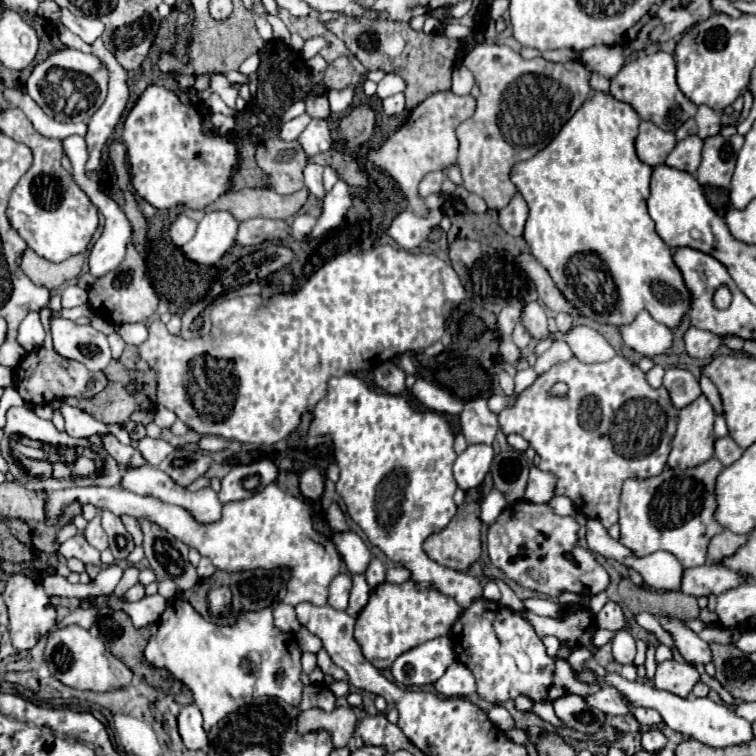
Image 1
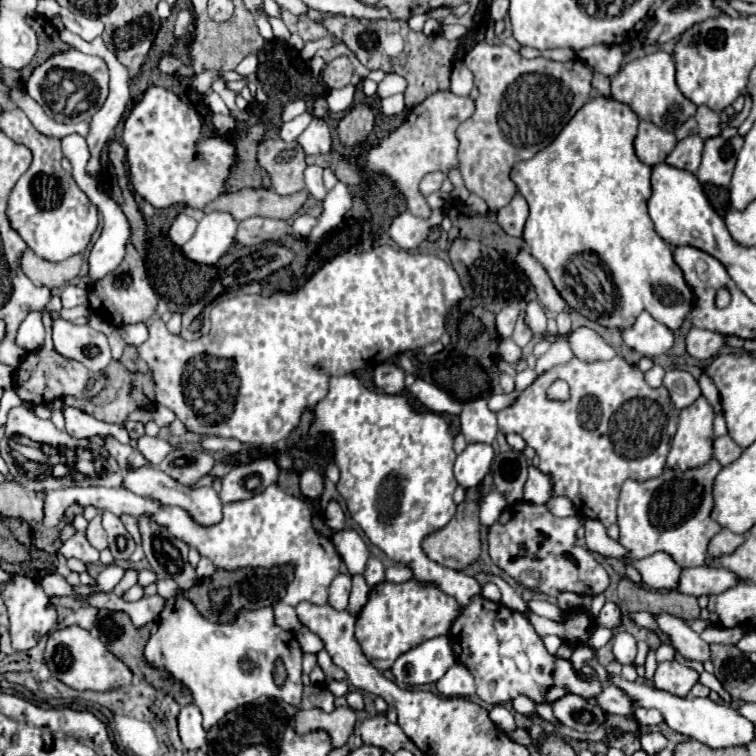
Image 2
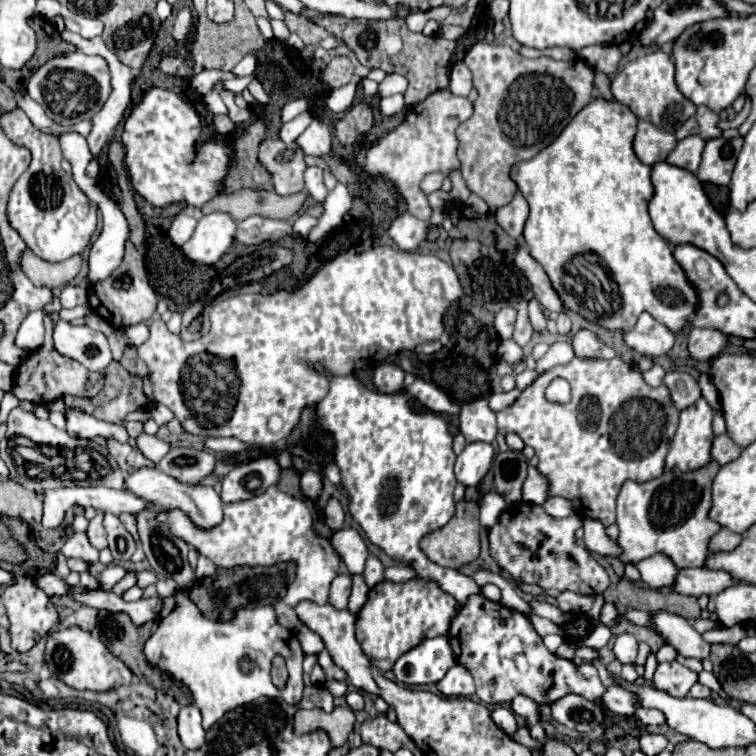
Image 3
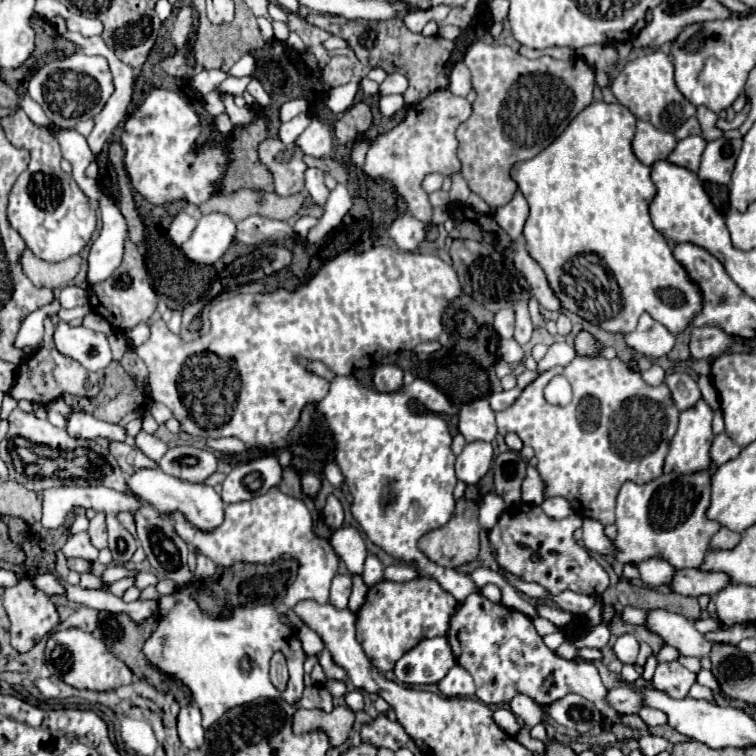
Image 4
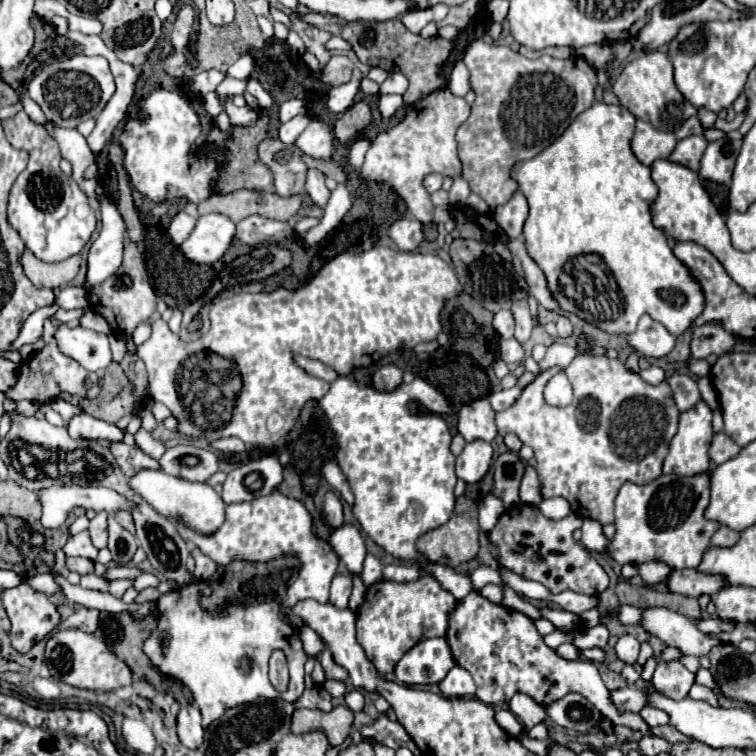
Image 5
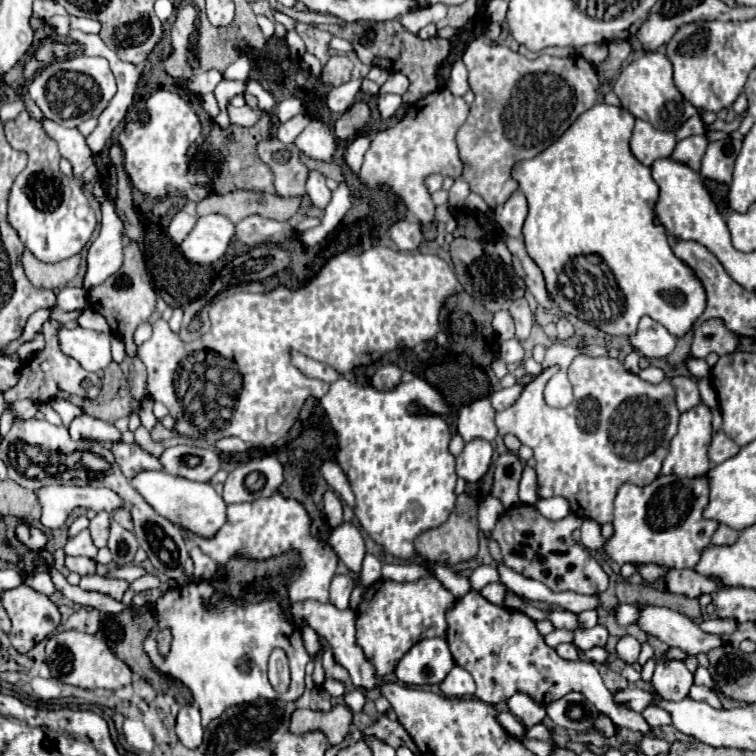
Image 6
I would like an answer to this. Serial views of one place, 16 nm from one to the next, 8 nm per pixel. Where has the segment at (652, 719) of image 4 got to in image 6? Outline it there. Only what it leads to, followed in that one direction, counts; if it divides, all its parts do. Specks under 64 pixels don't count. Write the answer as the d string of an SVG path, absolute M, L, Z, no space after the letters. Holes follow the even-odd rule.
M650 706L642 712L642 716L646 718L646 722L650 726L668 726L672 724L672 718L668 716L668 712L664 708L656 708L656 706Z

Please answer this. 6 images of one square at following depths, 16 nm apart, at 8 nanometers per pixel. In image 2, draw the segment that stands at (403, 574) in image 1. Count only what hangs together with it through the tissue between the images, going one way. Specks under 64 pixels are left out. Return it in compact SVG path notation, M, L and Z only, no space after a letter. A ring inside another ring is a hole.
M396 564L392 566L392 568L386 568L386 580L388 580L388 582L400 584L408 582L412 577L412 570L403 564Z

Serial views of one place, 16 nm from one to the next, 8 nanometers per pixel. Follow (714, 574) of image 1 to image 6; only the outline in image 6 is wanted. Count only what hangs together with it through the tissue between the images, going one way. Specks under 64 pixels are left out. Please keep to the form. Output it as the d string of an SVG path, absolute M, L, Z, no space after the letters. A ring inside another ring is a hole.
M670 568L662 580L664 580L664 586L668 592L688 596L688 598L698 598L700 594L706 594L706 592L712 594L720 588L720 582L716 578L700 576L694 570Z

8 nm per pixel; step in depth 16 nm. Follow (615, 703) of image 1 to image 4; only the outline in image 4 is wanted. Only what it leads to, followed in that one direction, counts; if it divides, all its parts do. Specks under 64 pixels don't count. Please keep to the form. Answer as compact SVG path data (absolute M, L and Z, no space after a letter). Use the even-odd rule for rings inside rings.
M614 688L608 692L608 702L620 712L628 712L628 714L636 714L644 704L640 704L640 692L632 692L630 688Z

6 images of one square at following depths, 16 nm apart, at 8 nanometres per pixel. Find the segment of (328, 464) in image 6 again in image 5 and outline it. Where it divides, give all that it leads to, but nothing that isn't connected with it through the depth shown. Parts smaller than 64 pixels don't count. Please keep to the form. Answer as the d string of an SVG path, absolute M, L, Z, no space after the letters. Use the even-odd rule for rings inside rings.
M326 462L320 472L322 472L322 476L326 478L326 482L328 482L336 492L340 492L340 496L348 502L348 506L354 506L354 494L352 494L352 490L350 490L350 486L348 486L348 482L346 482L346 476L342 474L340 466L338 466L336 462Z

